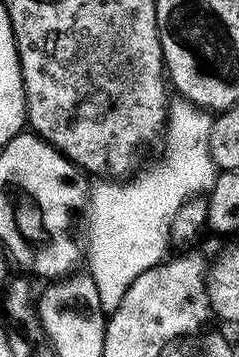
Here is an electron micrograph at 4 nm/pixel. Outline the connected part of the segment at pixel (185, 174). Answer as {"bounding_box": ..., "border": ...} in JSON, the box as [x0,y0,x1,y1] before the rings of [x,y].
{"bounding_box":[85,98,217,314],"border":[[[186,98],[172,99],[165,121],[163,157],[156,164],[149,165],[147,169],[144,167],[130,178],[99,178],[94,181],[95,184],[90,185],[91,225],[87,228],[87,240],[91,243],[91,253],[88,256],[86,253],[85,264],[88,264],[90,276],[97,284],[101,306],[105,313],[110,314],[117,307],[125,290],[129,290],[133,278],[137,278],[137,274],[145,274],[145,270],[160,263],[168,255],[167,246],[172,243],[171,223],[183,203],[210,193],[211,187],[215,185],[217,169],[209,150],[212,119],[212,113],[200,108],[196,103]]]}

